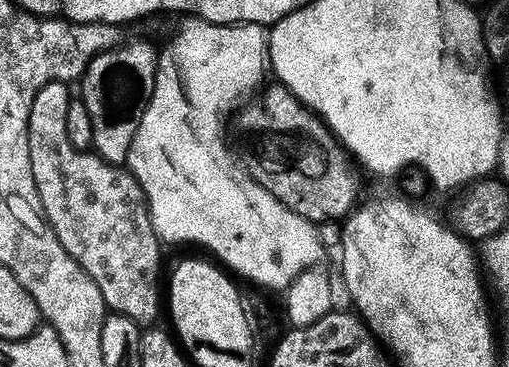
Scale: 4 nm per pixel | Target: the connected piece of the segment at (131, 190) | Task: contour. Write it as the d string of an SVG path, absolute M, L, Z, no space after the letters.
M48 83L35 93L29 118L29 156L35 189L39 193L45 219L51 225L59 245L99 285L103 301L110 312L131 317L142 325L153 325L157 314L163 311L163 271L161 250L163 244L151 225L149 206L139 181L124 166L103 161L92 150L80 151L67 139L67 107L70 88L63 83Z

